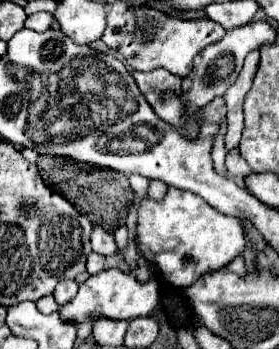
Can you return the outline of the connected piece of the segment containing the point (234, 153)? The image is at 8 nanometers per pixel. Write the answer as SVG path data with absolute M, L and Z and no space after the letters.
M233 148L233 150L229 150L229 152L227 152L225 156L225 166L227 166L227 170L229 170L229 174L231 174L231 176L245 178L245 176L249 176L249 174L251 174L249 164L241 158L241 154L239 154L239 150L237 150L237 148Z

